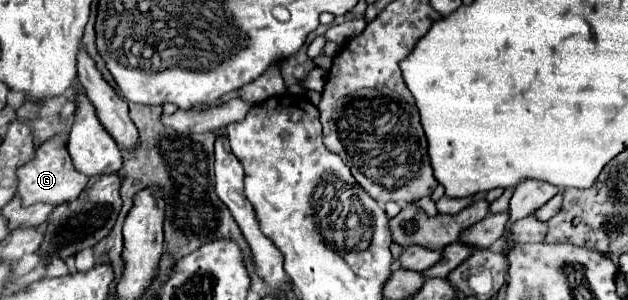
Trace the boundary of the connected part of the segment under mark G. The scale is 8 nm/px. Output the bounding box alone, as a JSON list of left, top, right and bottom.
[18,134,88,206]

